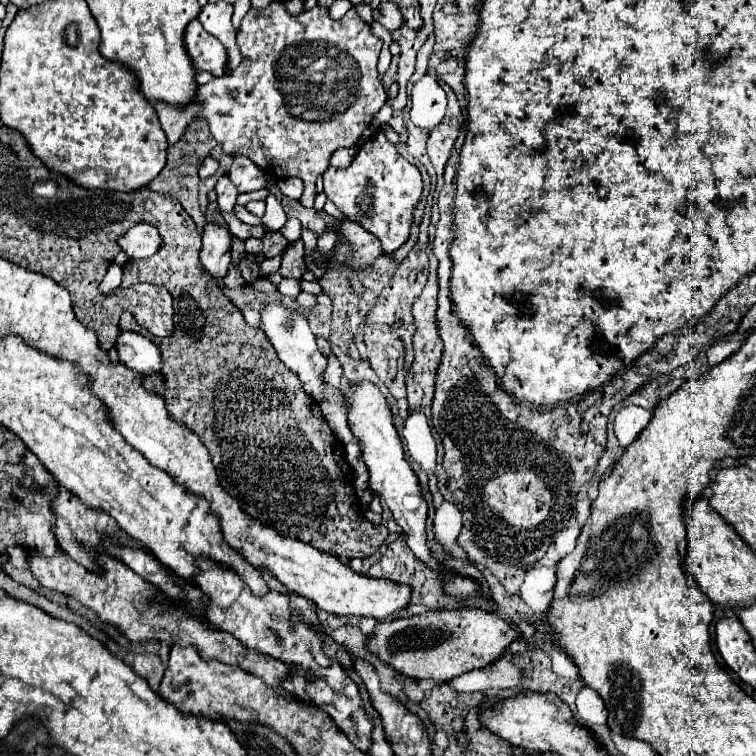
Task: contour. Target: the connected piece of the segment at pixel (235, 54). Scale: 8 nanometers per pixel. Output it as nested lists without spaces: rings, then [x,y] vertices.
[[[217,1],[217,3],[207,3],[201,9],[199,21],[211,35],[215,35],[227,47],[229,69],[237,69],[241,63],[241,51],[235,43],[235,27],[231,25],[231,15],[233,15],[233,5]]]

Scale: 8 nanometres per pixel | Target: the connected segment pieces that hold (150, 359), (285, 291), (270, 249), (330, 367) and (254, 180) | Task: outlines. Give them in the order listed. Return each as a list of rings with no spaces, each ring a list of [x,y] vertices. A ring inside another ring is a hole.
[[[119,333],[117,339],[117,351],[119,351],[119,361],[141,373],[141,375],[151,375],[151,373],[161,373],[161,351],[143,335],[139,333]]]
[[[281,279],[279,285],[277,285],[277,289],[279,289],[281,295],[287,295],[287,297],[297,297],[301,293],[299,279]]]
[[[265,232],[265,236],[262,238],[263,248],[261,250],[265,259],[272,258],[276,254],[279,254],[287,247],[287,239],[280,232]],[[274,234],[274,235],[269,235]]]
[[[327,355],[327,369],[323,371],[323,381],[335,389],[341,389],[341,365],[337,359],[333,359],[333,355]]]
[[[237,155],[233,159],[229,179],[239,189],[239,193],[251,193],[251,191],[259,191],[259,189],[267,187],[265,173],[255,163],[251,163],[251,159],[247,159],[243,155]]]

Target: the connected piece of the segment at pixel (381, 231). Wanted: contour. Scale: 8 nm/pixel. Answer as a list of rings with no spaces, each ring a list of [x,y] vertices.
[[[377,131],[365,141],[347,169],[329,167],[323,175],[323,185],[325,195],[347,217],[351,217],[351,221],[371,231],[381,241],[385,253],[393,253],[409,239],[413,209],[419,203],[423,181],[419,169],[411,165],[403,155],[399,155],[383,131]]]

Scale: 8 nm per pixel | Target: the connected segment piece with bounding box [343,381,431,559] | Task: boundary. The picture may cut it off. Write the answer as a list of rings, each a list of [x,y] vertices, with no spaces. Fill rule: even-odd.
[[[361,381],[357,385],[351,385],[343,391],[349,409],[347,409],[347,423],[353,433],[353,437],[359,441],[363,449],[363,461],[369,469],[369,483],[371,489],[381,495],[391,509],[397,525],[407,535],[409,549],[419,555],[419,559],[431,559],[431,553],[427,549],[427,537],[425,537],[425,519],[427,519],[427,501],[423,499],[417,475],[413,473],[411,465],[405,459],[401,439],[395,431],[391,409],[387,399],[381,395],[381,391],[371,381]]]

